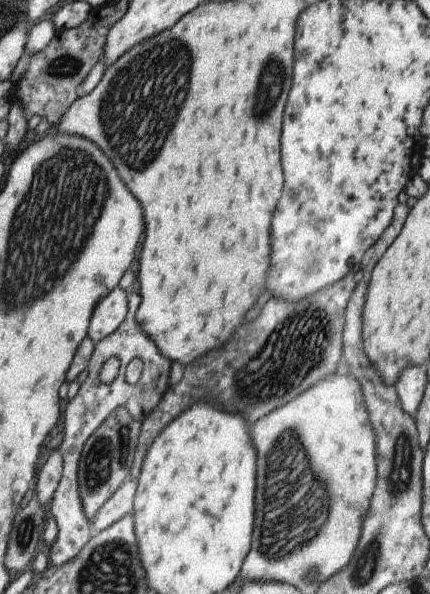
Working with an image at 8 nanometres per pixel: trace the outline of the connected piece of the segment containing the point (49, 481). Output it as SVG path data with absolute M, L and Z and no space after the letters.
M52 450L46 458L46 462L40 468L38 474L38 482L36 482L36 498L40 502L40 506L44 510L48 510L54 492L60 484L62 478L62 471L64 468L64 458L62 458L62 450Z

